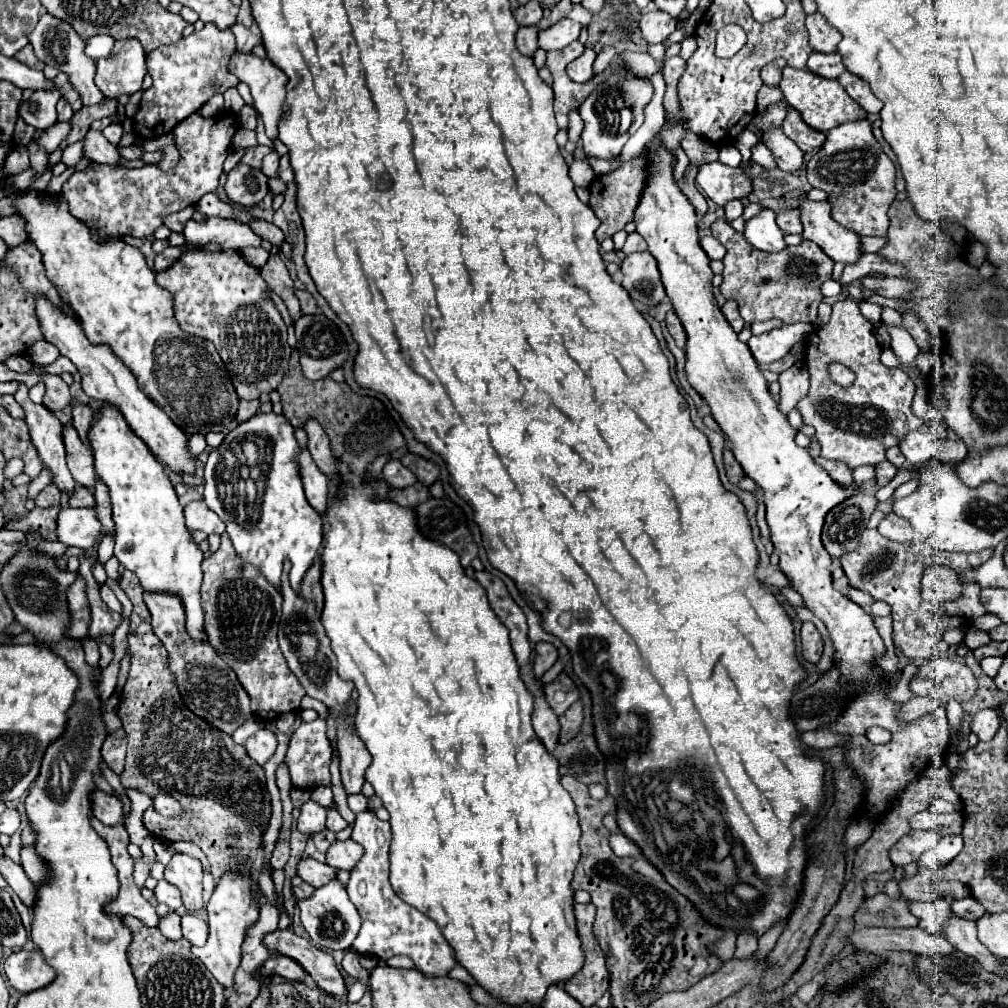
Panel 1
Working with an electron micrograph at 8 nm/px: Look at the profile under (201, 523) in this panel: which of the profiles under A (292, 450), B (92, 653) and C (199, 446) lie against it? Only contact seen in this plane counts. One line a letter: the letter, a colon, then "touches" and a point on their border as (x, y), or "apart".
A: touches (215, 513)
B: apart
C: apart

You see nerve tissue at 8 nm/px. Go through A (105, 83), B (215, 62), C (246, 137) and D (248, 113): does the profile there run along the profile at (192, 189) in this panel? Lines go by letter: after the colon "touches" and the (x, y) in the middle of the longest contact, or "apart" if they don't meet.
A: apart
B: touches (183, 119)
C: touches (233, 136)
D: touches (238, 120)

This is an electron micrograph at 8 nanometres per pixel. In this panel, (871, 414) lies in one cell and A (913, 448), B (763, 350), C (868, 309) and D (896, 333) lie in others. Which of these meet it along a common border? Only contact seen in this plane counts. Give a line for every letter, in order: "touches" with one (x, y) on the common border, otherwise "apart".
A: touches (909, 432)
B: touches (810, 334)
C: touches (863, 315)
D: touches (904, 369)

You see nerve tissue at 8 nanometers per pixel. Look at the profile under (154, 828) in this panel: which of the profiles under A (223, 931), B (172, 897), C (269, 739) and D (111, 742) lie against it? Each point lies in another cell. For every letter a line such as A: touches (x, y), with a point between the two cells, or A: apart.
A: touches (229, 870)
B: apart
C: touches (251, 757)
D: touches (126, 749)

